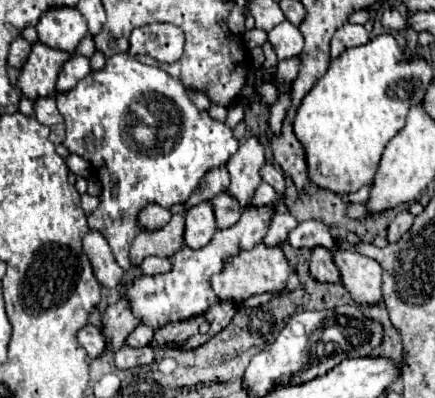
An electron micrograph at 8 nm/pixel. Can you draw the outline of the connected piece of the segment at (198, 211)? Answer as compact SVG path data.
M202 202L186 212L186 232L184 232L184 242L198 250L204 248L212 236L216 234L216 218L212 210L212 202Z

